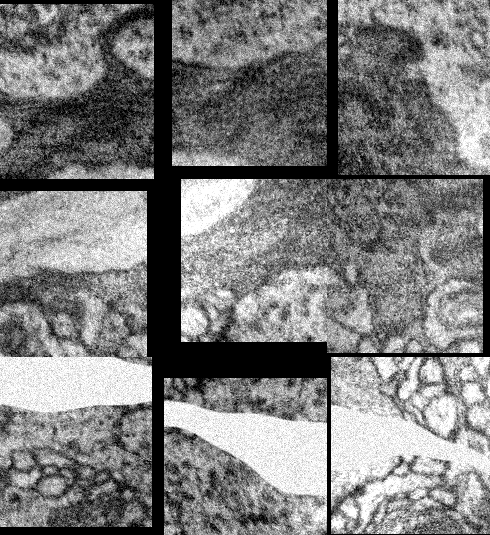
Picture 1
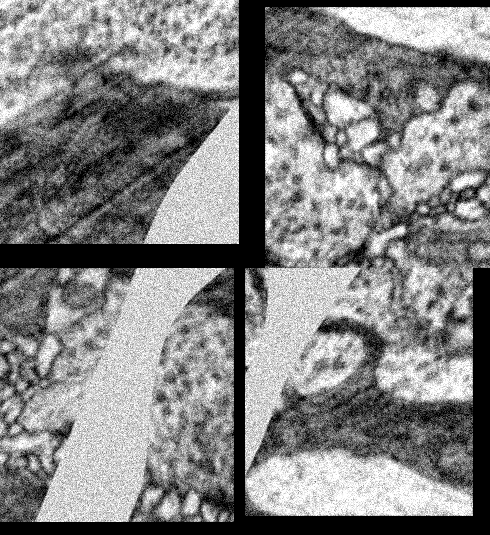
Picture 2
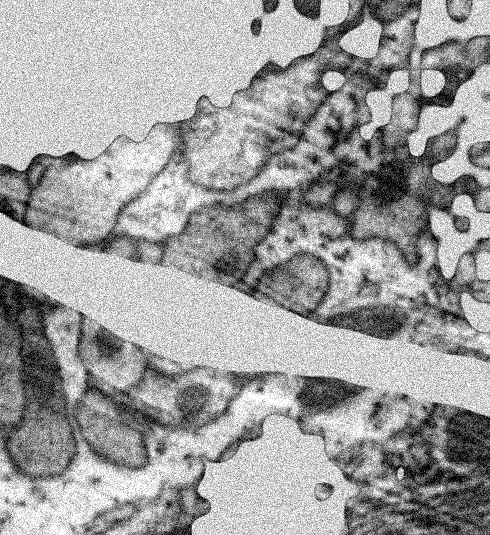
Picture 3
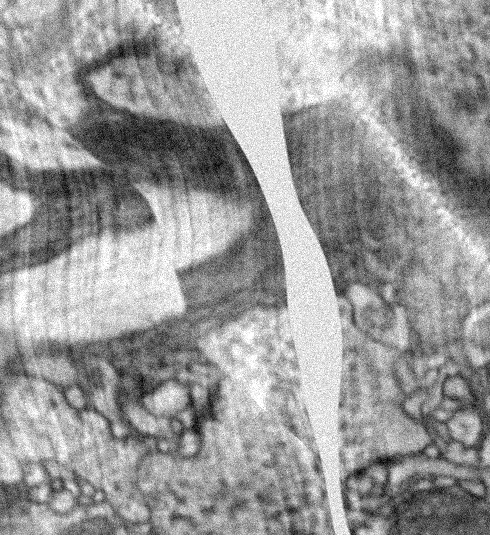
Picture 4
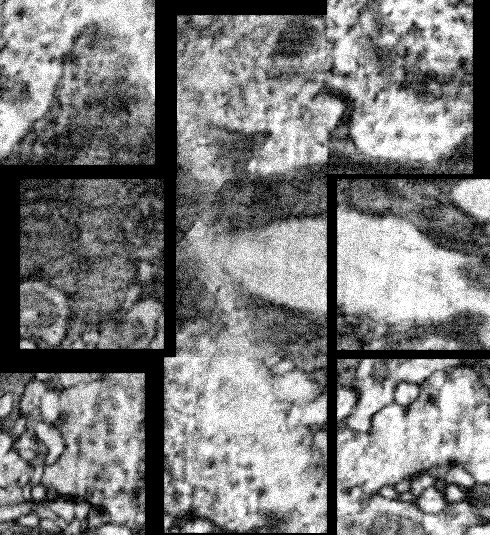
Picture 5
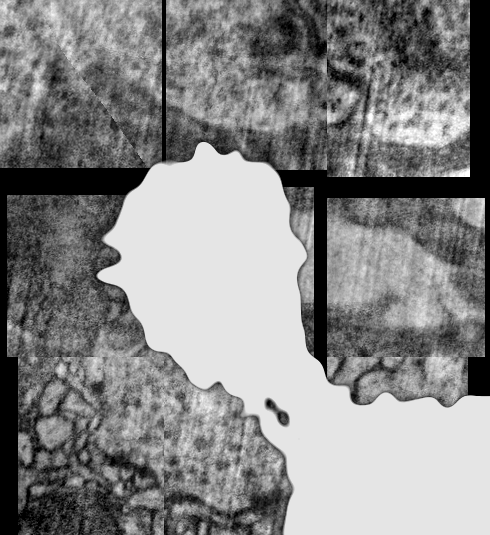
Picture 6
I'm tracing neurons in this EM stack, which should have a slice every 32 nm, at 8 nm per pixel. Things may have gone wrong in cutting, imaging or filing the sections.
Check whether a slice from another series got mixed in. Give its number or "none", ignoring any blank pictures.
3

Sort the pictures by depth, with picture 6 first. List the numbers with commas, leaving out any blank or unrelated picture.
6, 5, 4, 1, 2

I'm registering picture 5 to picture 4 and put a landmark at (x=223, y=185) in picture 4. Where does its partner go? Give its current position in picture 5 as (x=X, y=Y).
(x=259, y=223)

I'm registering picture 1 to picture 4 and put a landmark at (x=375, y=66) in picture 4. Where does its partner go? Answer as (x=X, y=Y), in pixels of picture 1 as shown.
(x=377, y=38)

